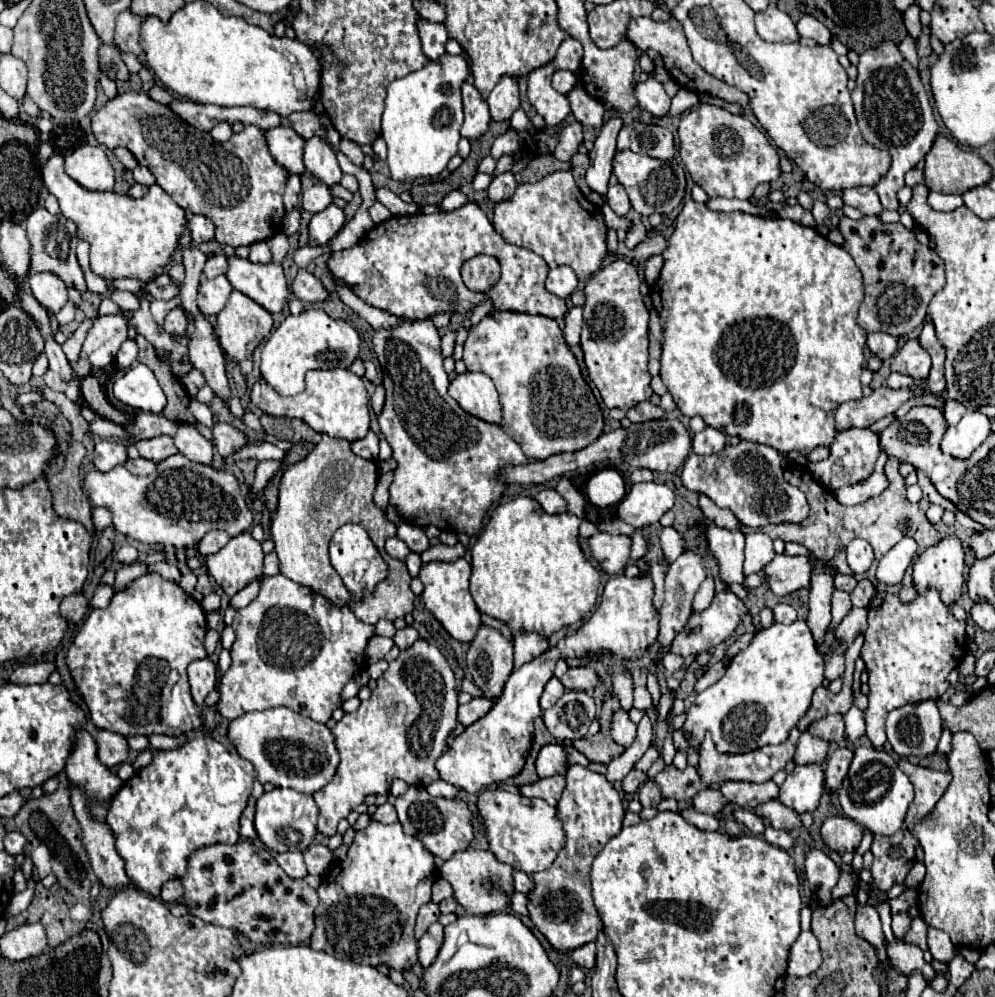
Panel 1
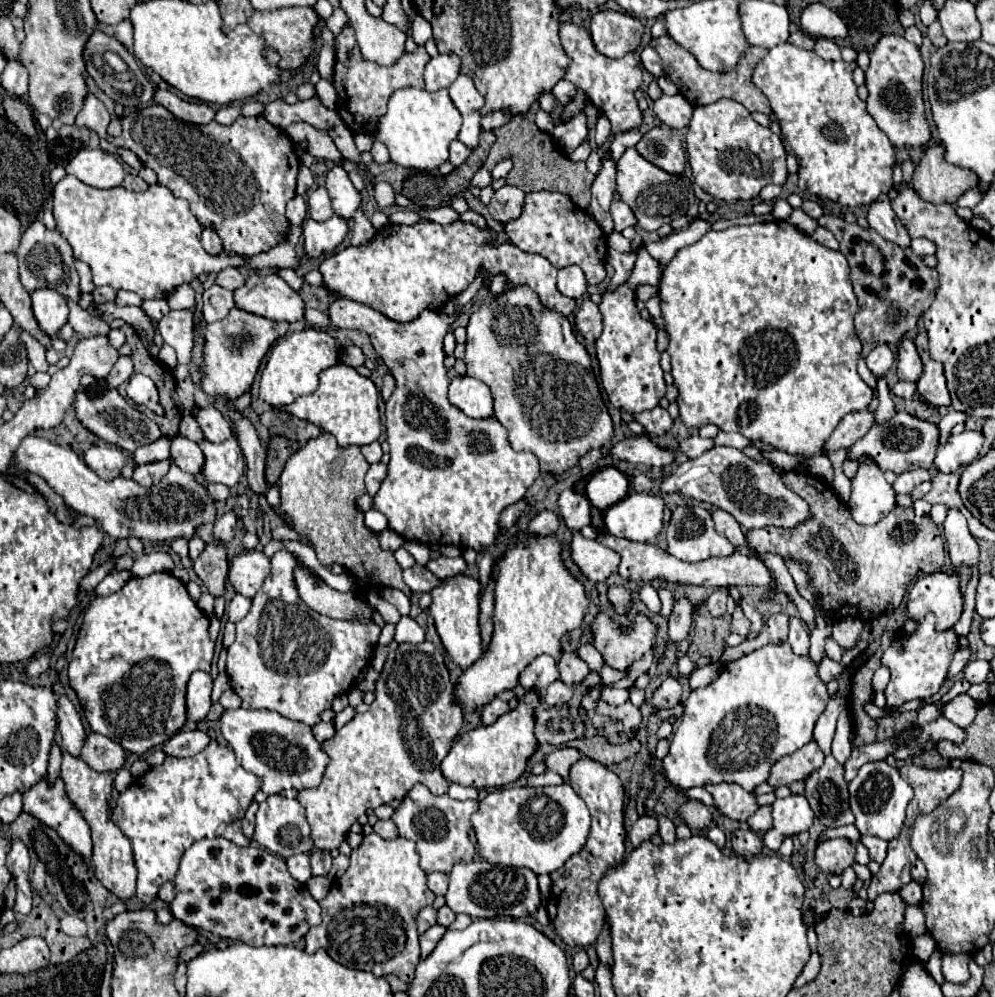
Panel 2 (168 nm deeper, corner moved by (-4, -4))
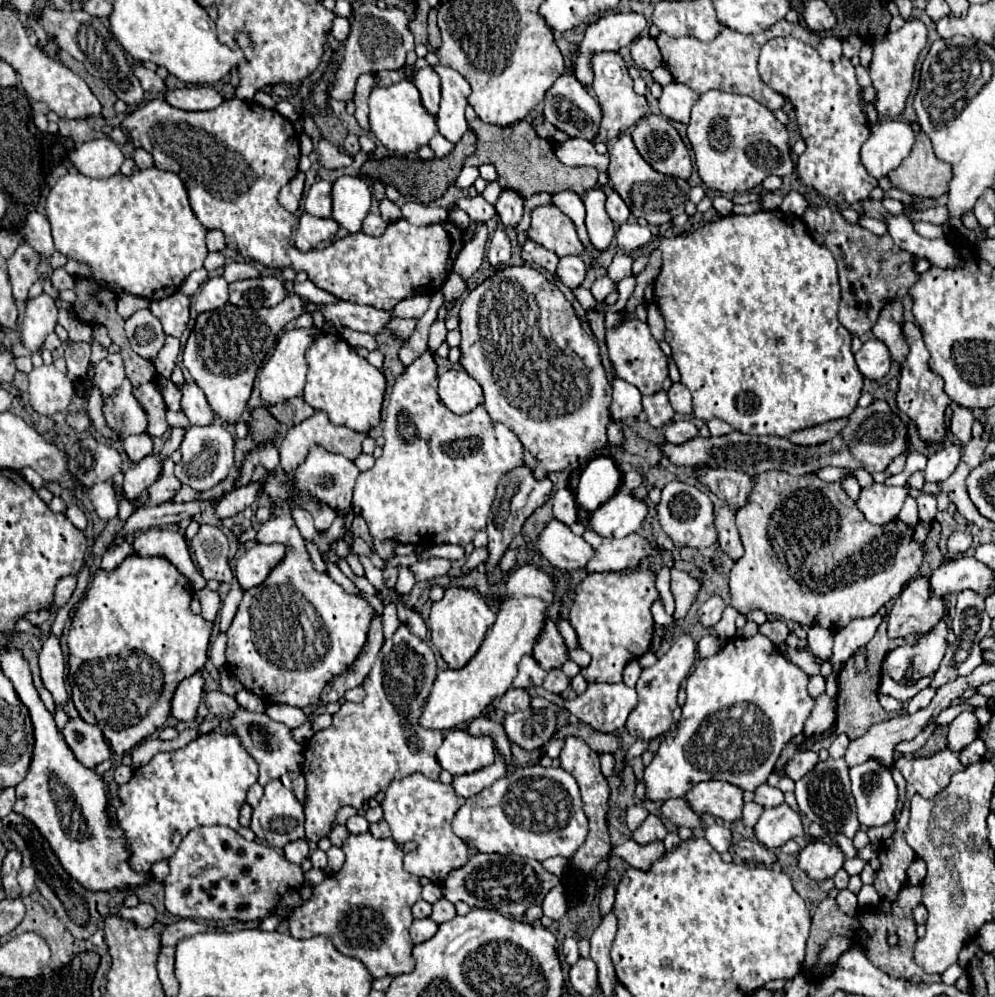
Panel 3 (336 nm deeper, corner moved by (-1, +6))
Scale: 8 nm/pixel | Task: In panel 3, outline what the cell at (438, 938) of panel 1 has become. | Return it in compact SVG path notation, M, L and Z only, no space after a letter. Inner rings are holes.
M419 919L411 925L411 939L415 945L431 939L437 933L437 923L433 919Z

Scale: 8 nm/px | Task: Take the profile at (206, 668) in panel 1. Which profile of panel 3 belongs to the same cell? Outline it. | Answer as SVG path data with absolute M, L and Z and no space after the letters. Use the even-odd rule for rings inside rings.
M195 673L187 679L183 679L173 695L171 701L171 715L179 721L193 721L197 717L197 707L203 699L203 677L201 673Z

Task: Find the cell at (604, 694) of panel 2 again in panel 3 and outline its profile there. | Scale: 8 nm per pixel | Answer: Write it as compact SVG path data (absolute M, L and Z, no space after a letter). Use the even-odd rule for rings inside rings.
M637 569L629 575L619 573L591 573L579 583L575 603L569 611L569 621L579 635L579 645L591 655L589 667L581 675L593 681L621 683L623 667L649 651L655 633L651 603L659 599L655 589L655 575L651 569Z

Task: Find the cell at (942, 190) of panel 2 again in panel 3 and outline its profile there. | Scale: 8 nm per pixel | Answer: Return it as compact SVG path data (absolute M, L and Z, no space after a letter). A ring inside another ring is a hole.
M923 131L917 135L913 149L903 159L903 163L893 169L893 173L889 173L893 187L917 197L931 199L937 199L949 191L951 177L951 165L935 157L933 145Z

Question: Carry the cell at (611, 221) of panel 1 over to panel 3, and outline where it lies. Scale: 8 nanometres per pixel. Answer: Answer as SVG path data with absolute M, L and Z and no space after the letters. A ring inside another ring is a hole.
M621 315L621 321L615 327L605 329L605 339L607 339L607 357L619 379L635 385L641 391L641 395L653 395L661 391L663 381L669 377L667 359L655 337L651 335L647 323L639 321L637 317Z

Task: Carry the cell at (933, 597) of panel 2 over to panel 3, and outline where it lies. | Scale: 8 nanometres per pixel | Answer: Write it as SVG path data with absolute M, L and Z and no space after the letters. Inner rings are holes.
M915 577L899 593L889 613L889 637L931 631L947 615L943 597L935 597L927 577Z

